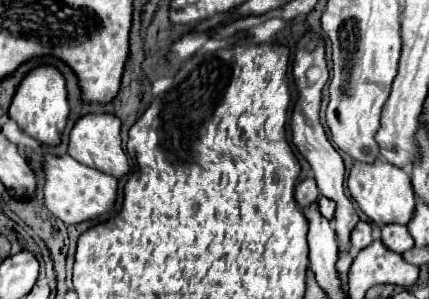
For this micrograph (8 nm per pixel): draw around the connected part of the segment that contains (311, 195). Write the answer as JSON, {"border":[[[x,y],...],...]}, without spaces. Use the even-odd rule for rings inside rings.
{"border":[[[307,177],[305,181],[301,181],[295,189],[295,199],[299,203],[299,207],[307,207],[311,203],[315,203],[319,199],[319,187],[317,181],[313,177]]]}

